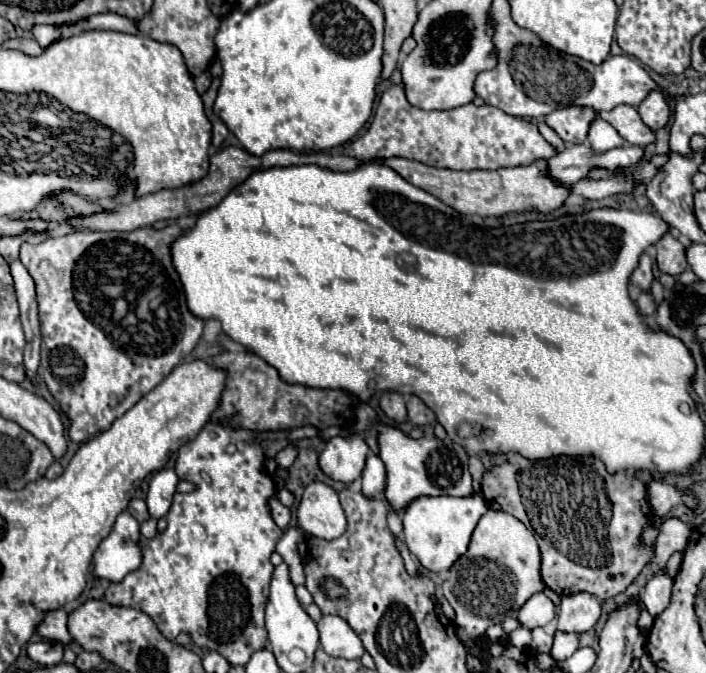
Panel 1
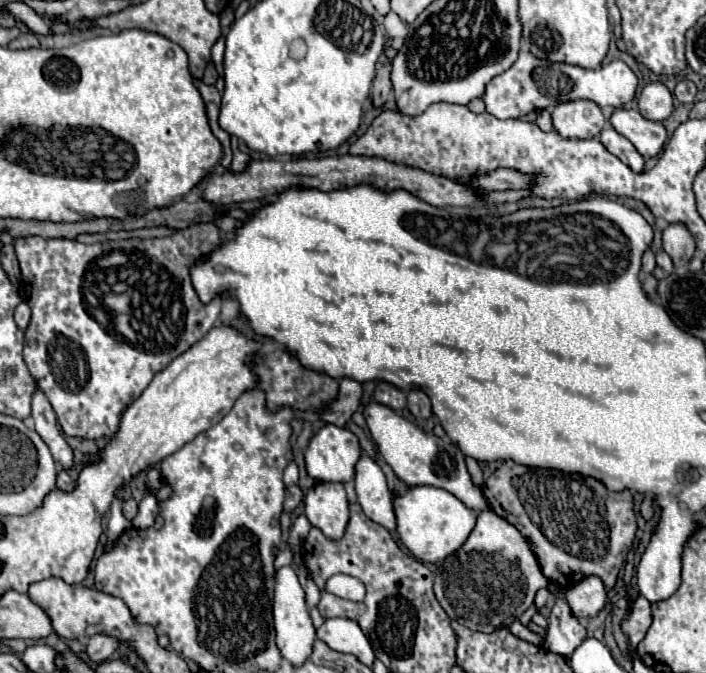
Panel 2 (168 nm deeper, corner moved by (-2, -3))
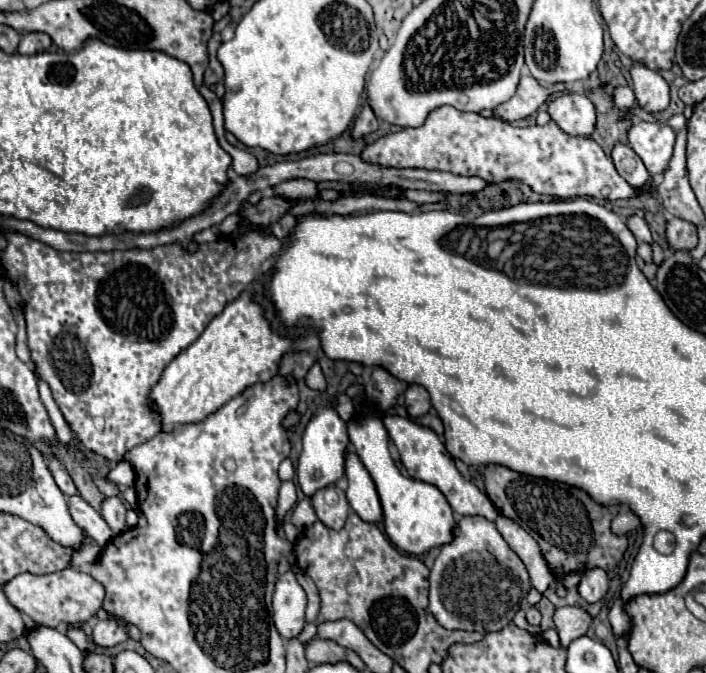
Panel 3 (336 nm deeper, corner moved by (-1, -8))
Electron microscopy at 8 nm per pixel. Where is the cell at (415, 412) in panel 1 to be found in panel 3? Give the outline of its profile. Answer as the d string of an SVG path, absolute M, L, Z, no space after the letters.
M412 383L404 393L404 403L410 419L418 419L430 411L430 395L422 385Z

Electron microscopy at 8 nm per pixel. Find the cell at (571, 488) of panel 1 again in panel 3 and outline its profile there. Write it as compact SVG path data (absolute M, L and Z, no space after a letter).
M488 465L484 469L484 485L486 495L498 513L516 521L536 539L554 575L562 577L572 571L588 571L592 567L610 571L620 563L628 547L628 539L612 535L610 531L610 521L620 509L618 505L598 505L588 493L576 487L520 475L504 465Z

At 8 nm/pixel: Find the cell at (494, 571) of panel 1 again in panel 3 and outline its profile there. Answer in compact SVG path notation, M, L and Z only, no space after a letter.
M474 515L462 517L454 525L454 537L450 543L442 545L440 555L430 569L430 611L436 621L446 629L462 629L462 631L500 631L504 629L514 613L520 609L522 599L530 591L530 579L520 557L508 547L504 537L496 531L494 523Z

